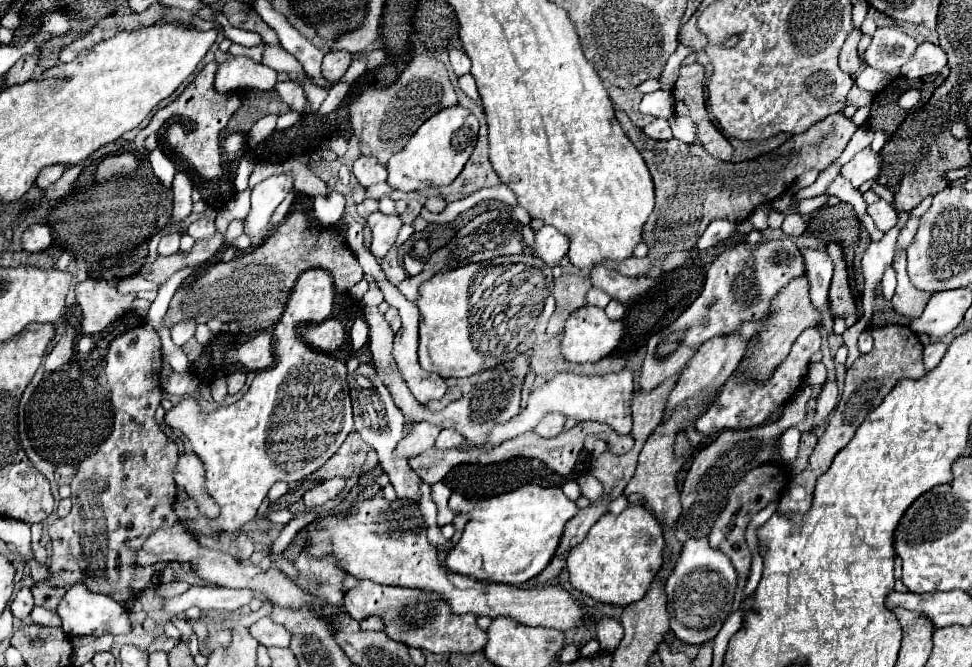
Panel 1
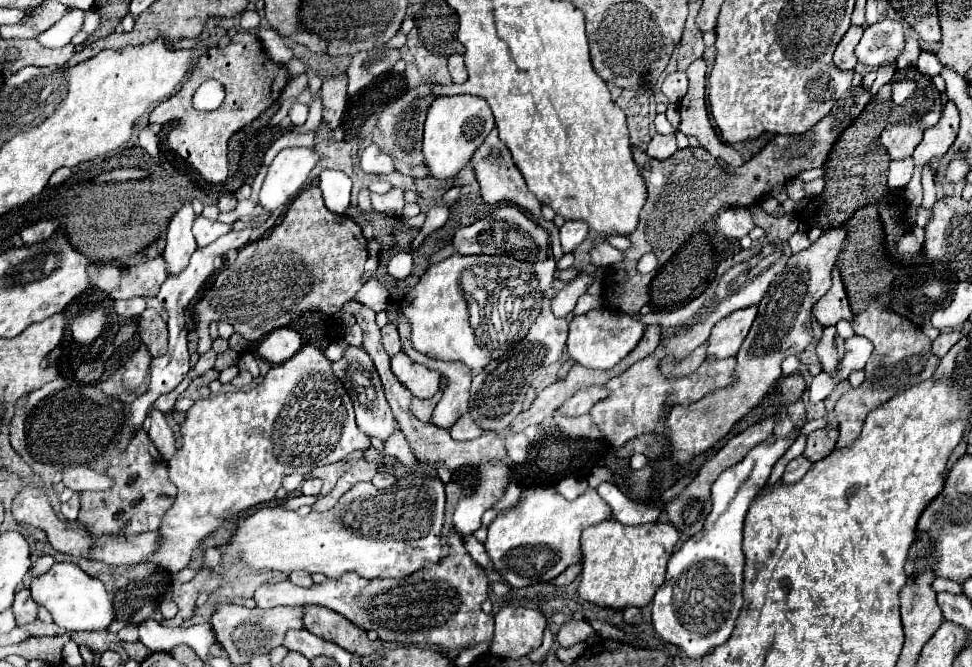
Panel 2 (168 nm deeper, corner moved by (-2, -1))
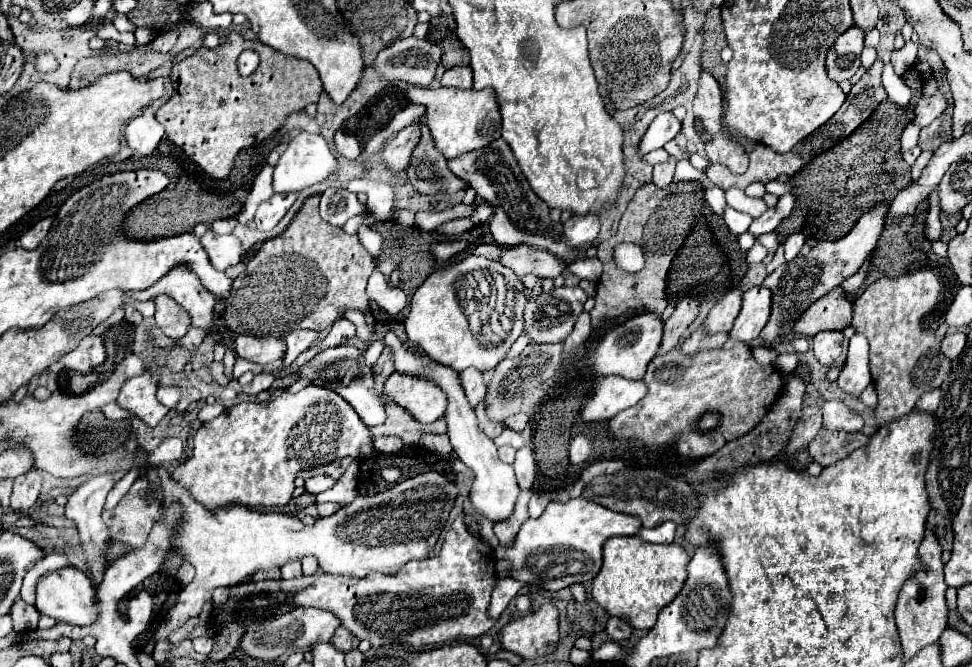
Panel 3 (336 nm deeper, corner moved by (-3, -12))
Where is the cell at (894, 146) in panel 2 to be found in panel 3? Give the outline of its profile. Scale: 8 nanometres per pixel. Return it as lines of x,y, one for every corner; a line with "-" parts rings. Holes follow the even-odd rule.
940,66
940,70
932,70
934,80
938,82
938,92
934,92
932,96
922,96
922,98
916,102
916,106
914,106
916,124
918,124
920,128
930,126
934,120
938,120
938,118
948,110
948,96
946,96
944,90
942,90
944,74
946,74
946,68
944,68
944,66

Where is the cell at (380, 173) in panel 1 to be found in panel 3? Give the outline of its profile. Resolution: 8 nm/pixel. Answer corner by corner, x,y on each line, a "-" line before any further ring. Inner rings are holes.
424,116
422,118
416,118
410,126
402,128
394,136
394,140
390,140
384,146
382,158
384,158
390,174
398,174
398,172
402,172
408,166
410,156
414,152
414,146
418,146
418,142
420,142
420,134
422,134
420,132
420,124
422,122
424,122

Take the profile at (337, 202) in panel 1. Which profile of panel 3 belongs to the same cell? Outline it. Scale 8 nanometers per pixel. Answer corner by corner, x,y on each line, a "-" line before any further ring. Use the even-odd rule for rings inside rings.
328,188
322,194
320,216
324,218
324,222
328,222
334,228
344,226
344,222
354,218
354,216
362,216
358,236
368,234
368,216
370,216
370,212
368,212
366,204
362,204
356,198
356,194
344,190
344,188

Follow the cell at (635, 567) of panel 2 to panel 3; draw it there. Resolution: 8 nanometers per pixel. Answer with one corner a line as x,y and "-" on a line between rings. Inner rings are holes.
616,536
604,544
604,564
600,574
592,582
592,598
610,614
618,616
626,624
636,630
650,630
656,624
658,612
670,604
686,582
686,566
690,562
690,554
678,544
650,544
640,536

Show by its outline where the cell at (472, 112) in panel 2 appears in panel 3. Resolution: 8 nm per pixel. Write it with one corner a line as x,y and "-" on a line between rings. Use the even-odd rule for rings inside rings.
410,88
408,98
414,98
414,104
426,106
426,120
432,132
436,148
446,156
446,160
456,158
464,152
478,150
488,146
492,140
500,138
502,116
494,90
460,90
460,88

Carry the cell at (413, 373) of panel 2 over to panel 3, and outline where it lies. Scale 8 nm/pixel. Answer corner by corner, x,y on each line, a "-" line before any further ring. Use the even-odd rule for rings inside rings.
394,372
384,382
384,392
422,424
432,424
434,420
442,418
446,410
444,392
428,380

